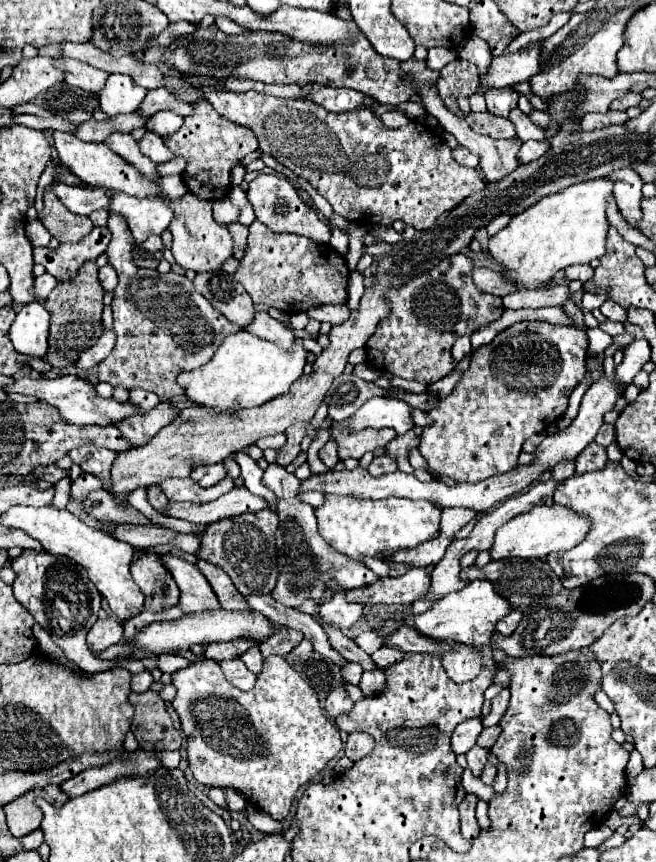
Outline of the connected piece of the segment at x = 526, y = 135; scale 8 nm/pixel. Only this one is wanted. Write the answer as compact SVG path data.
M514 108L508 116L508 120L514 124L516 134L520 140L544 140L544 130L538 128L536 124L532 124L532 120L528 120L528 116L524 112L520 112L520 108Z

